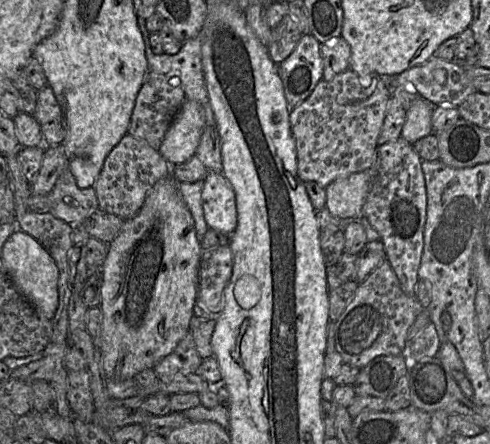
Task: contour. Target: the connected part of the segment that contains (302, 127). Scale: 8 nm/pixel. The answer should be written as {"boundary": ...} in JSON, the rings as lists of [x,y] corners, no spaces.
{"boundary":[[[347,69],[330,81],[322,79],[306,100],[290,110],[290,124],[296,142],[299,177],[304,182],[315,181],[326,188],[335,180],[372,168],[378,148],[377,140],[390,98],[390,85],[377,74],[361,76]]]}

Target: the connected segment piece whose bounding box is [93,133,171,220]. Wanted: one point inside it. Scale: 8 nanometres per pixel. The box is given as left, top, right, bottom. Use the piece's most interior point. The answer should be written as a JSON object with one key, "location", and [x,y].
{"location":[132,168]}

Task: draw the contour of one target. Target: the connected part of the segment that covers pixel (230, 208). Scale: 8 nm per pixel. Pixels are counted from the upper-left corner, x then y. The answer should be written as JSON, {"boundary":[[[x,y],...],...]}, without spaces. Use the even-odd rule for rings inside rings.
{"boundary":[[[209,171],[204,179],[201,203],[209,226],[226,235],[237,227],[235,192],[223,173]]]}

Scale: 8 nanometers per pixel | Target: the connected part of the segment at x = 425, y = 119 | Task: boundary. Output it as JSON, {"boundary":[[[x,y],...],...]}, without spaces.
{"boundary":[[[419,97],[406,112],[401,138],[413,145],[420,138],[432,134],[431,116],[434,107],[426,99]]]}

